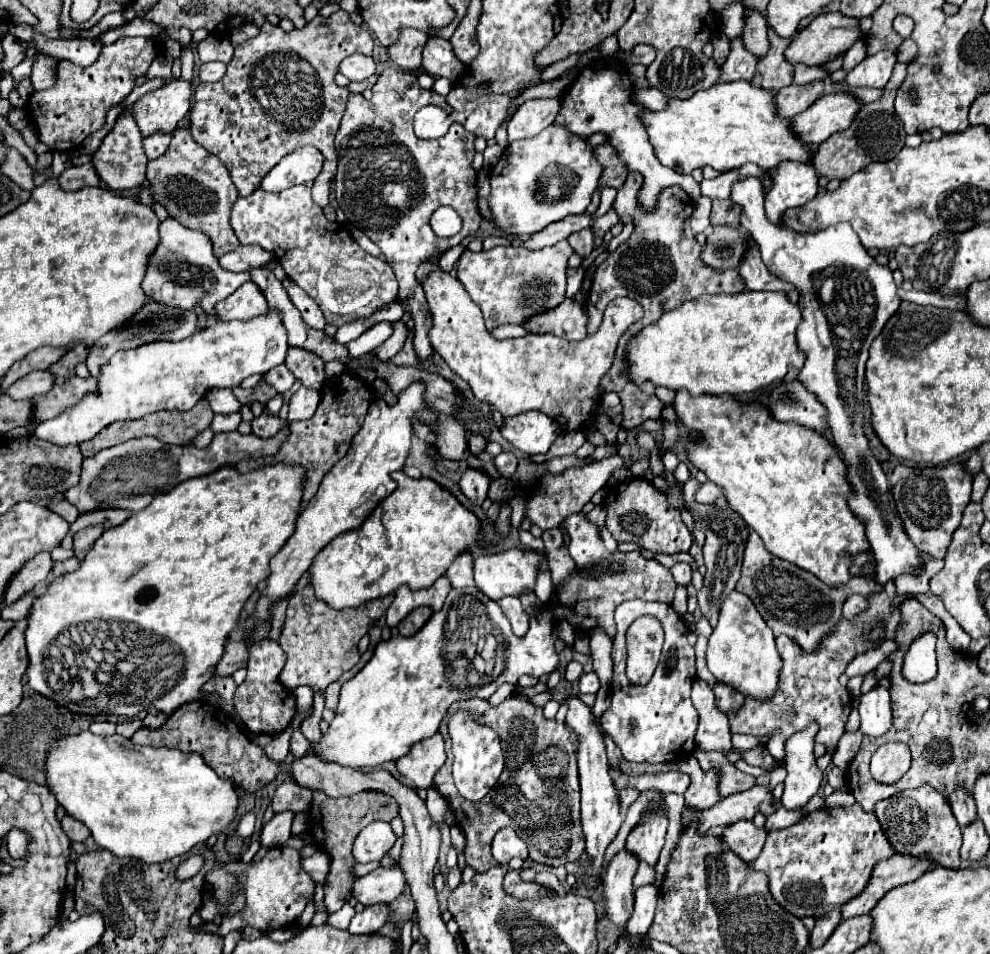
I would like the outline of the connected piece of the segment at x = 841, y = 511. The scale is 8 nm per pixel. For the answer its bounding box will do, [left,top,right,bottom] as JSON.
[674,390,870,586]

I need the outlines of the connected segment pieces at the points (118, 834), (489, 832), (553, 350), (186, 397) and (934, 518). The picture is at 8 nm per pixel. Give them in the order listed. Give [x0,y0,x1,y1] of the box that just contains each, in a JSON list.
[[46,732,240,864],[432,694,582,874],[422,268,644,432],[34,308,288,446],[890,464,972,558]]

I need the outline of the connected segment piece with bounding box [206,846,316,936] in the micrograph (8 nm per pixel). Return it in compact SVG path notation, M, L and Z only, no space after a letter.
M282 846L282 848L272 848L262 860L252 864L252 868L240 876L230 876L222 870L220 864L216 864L210 870L210 874L206 876L206 880L214 886L216 900L224 902L228 898L230 886L234 886L234 882L240 882L240 886L246 888L246 898L248 898L244 912L240 912L238 916L232 916L232 918L224 918L218 928L218 934L226 936L232 930L242 930L246 926L252 926L266 936L274 930L288 928L304 912L304 908L312 900L314 888L316 888L312 878L304 872L300 860L302 858L300 858L298 850Z

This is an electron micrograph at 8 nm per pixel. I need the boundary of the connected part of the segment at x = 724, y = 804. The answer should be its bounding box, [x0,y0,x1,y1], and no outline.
[682,784,780,832]

